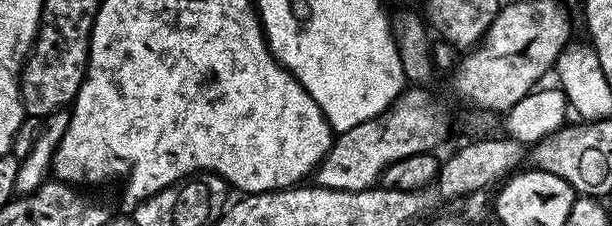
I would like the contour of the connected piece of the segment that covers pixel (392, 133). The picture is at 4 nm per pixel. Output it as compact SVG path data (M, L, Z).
M424 87L405 88L404 92L377 117L366 119L364 123L358 123L358 127L350 127L345 133L339 134L333 140L328 153L314 170L315 184L321 185L323 189L337 189L338 191L371 189L383 178L384 171L388 166L398 163L410 155L435 150L435 145L443 139L448 125L440 118L440 109L436 106L435 99L427 93L428 91Z

